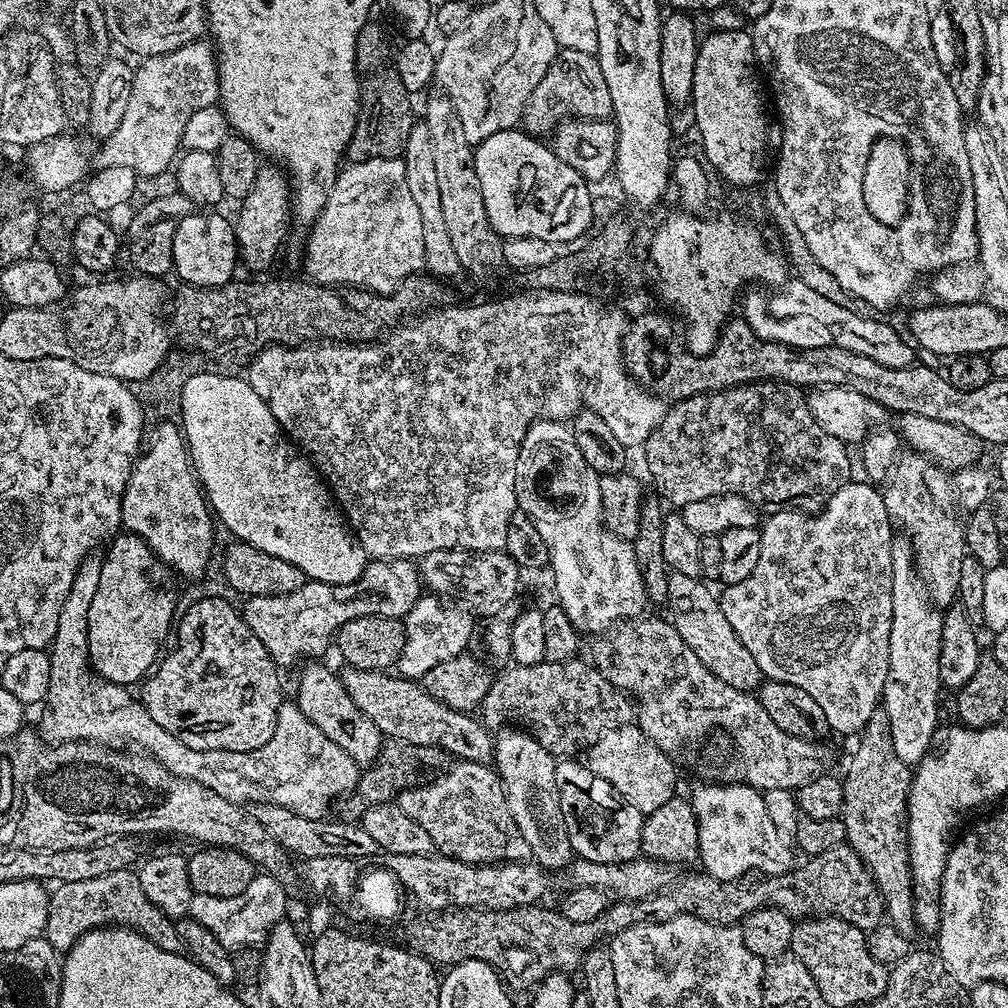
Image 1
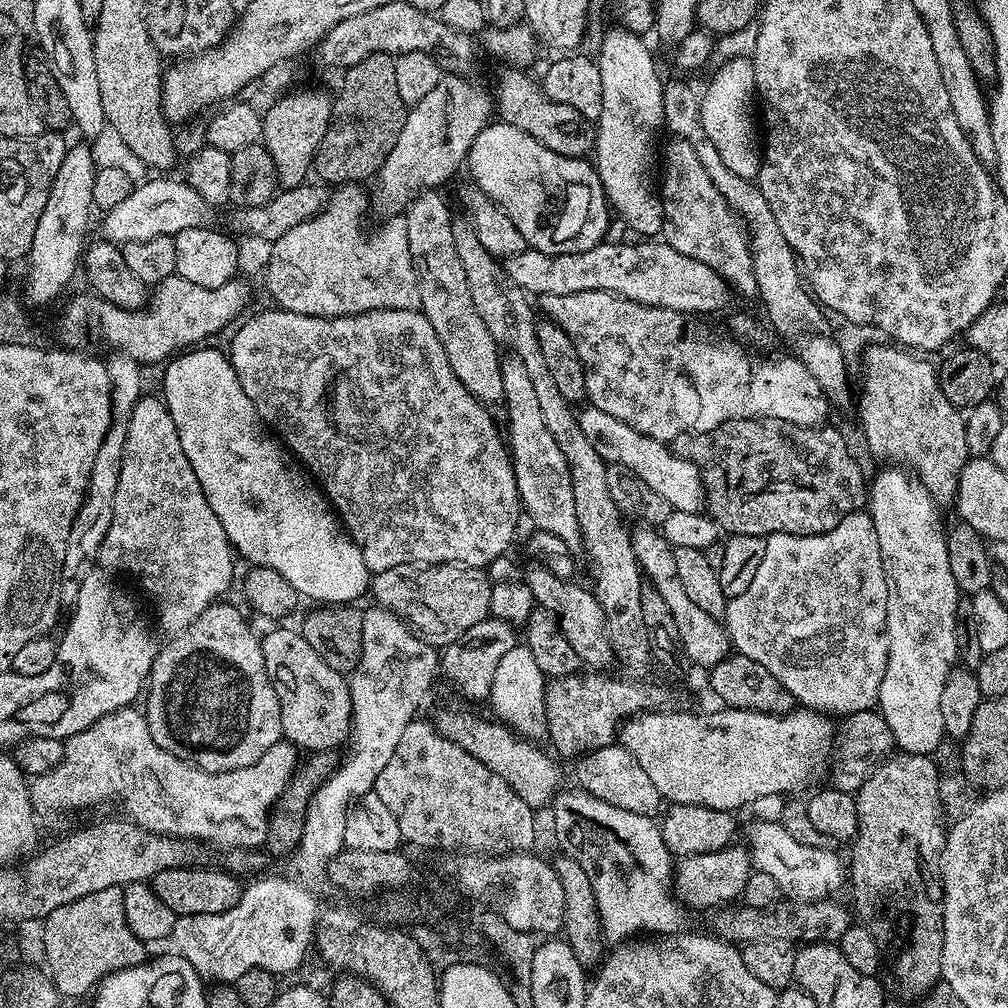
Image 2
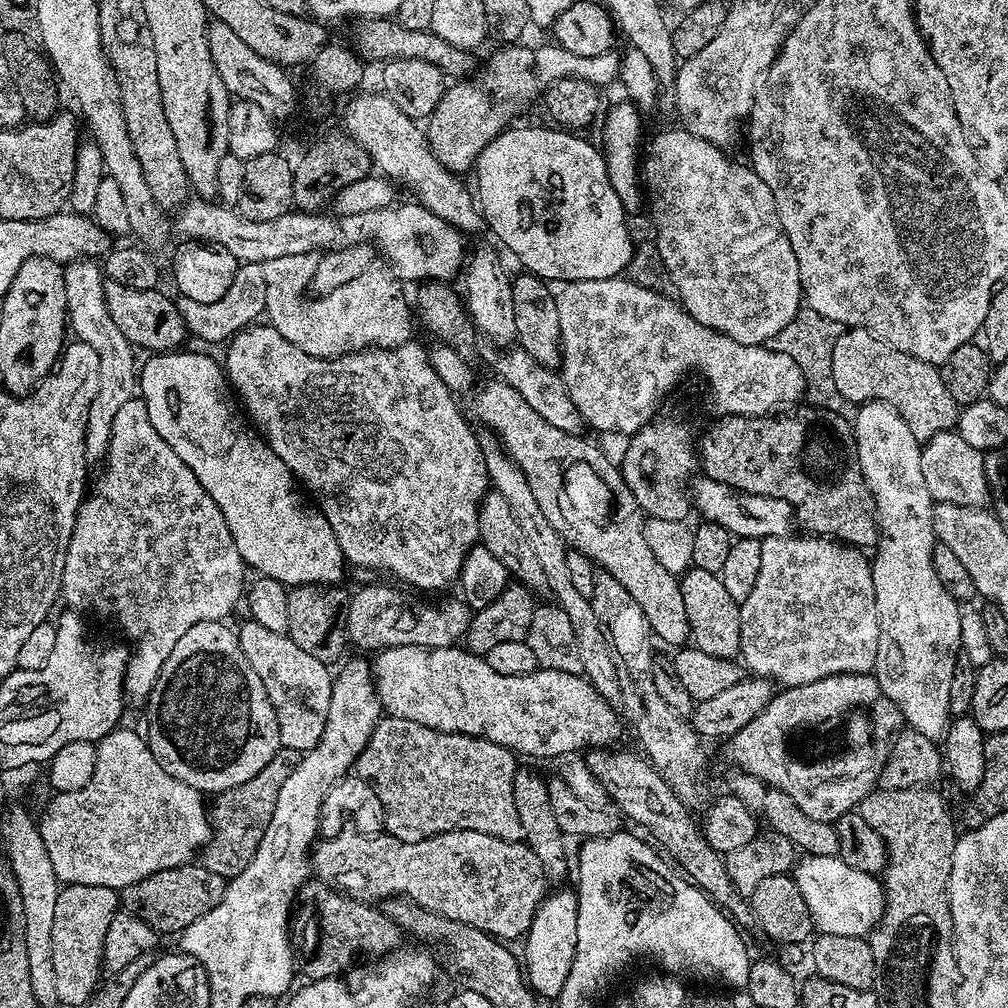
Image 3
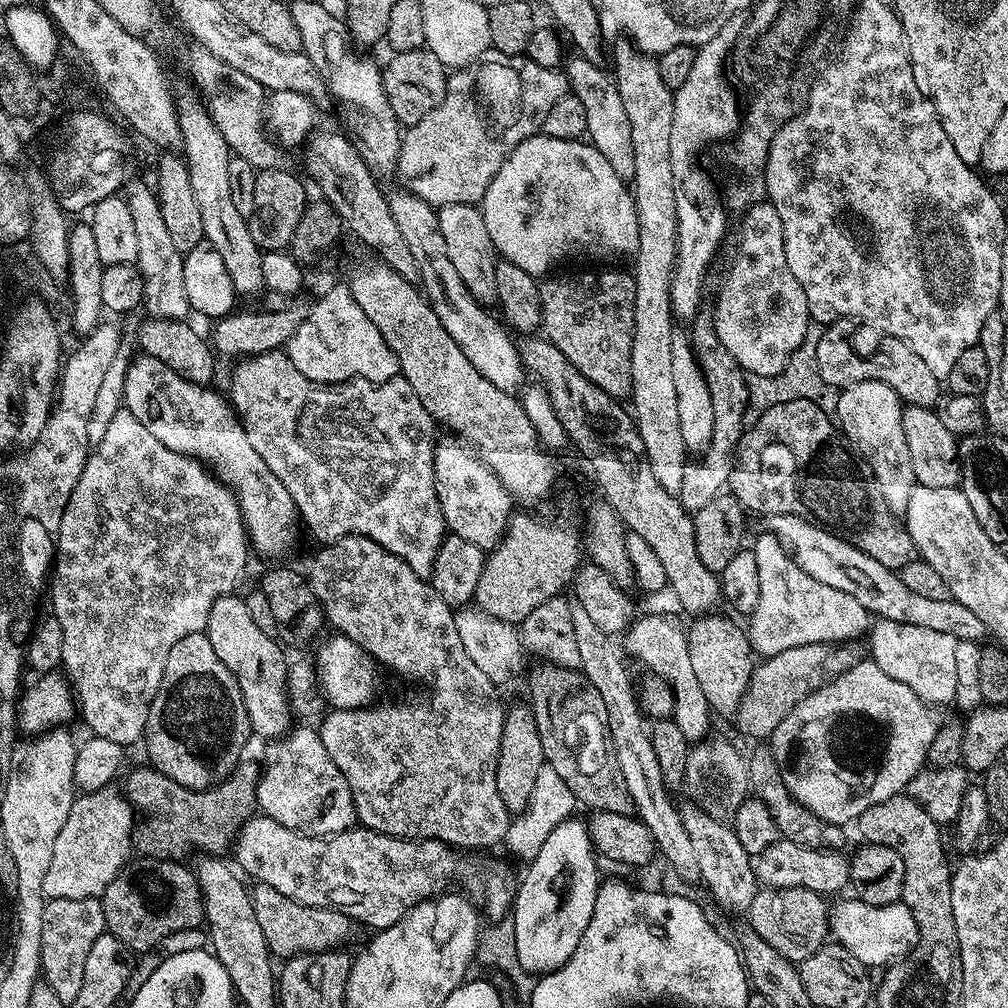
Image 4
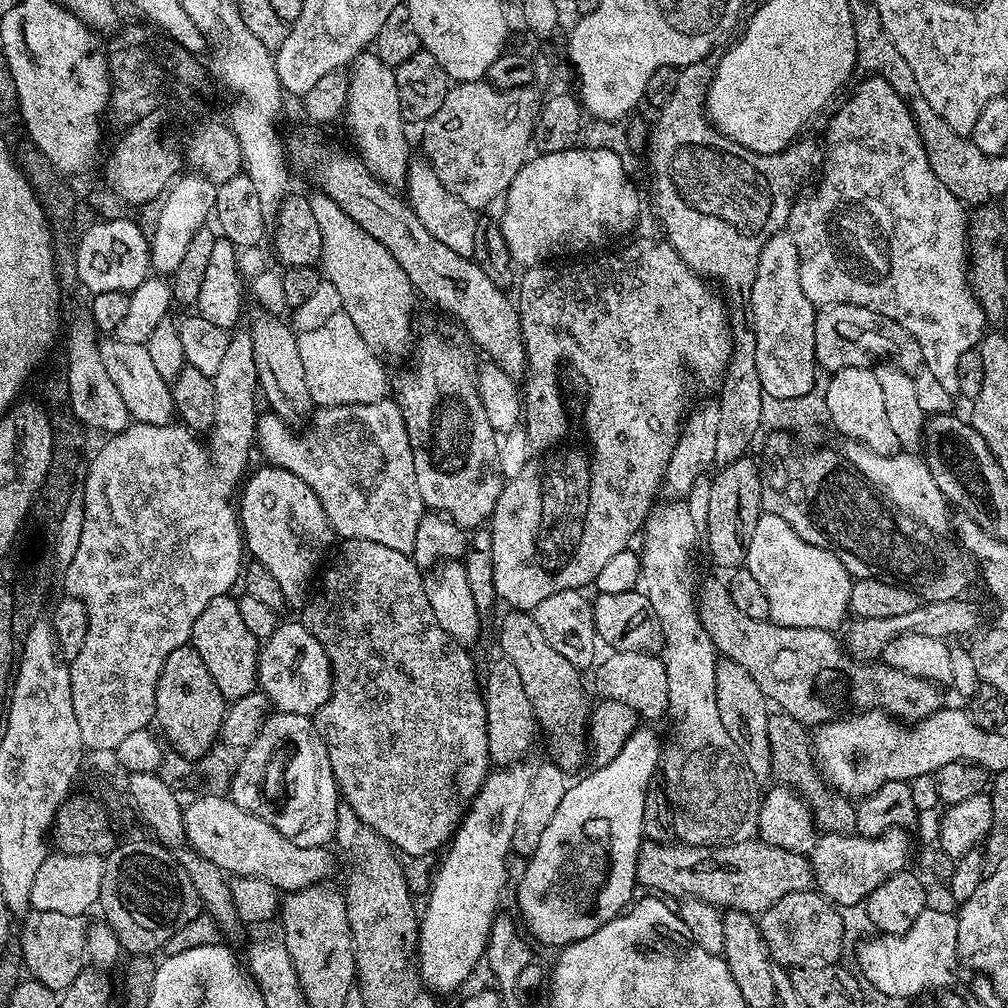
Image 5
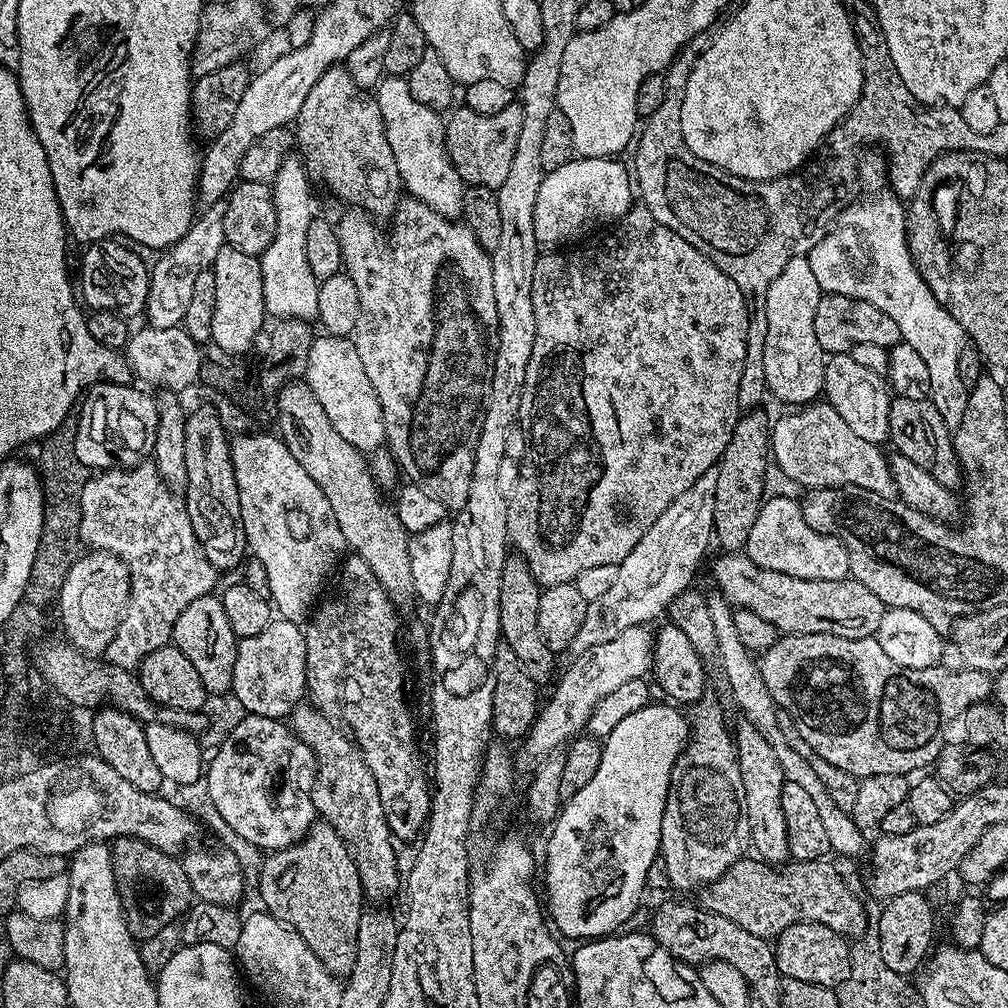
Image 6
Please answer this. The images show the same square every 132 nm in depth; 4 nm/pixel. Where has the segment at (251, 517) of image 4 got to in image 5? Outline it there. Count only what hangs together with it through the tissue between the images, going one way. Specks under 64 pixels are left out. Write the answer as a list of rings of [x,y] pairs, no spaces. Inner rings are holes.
[[[119,338],[101,339],[99,345],[102,362],[106,366],[106,374],[110,374],[110,382],[118,386],[126,402],[129,417],[142,424],[171,425],[177,415],[176,402],[172,397],[169,381],[158,374],[147,347],[143,344],[127,344]]]

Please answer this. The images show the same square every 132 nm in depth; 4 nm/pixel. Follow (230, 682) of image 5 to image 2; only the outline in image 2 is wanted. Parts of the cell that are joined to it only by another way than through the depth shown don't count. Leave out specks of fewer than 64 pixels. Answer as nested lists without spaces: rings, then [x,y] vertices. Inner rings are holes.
[[[295,627],[263,633],[260,645],[274,694],[278,694],[283,739],[309,753],[343,745],[352,730],[352,699],[345,673],[330,670]]]

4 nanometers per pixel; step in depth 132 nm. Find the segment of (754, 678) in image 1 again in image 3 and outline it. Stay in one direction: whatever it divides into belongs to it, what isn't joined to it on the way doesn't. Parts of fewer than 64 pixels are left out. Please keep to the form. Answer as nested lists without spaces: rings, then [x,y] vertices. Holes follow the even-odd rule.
[[[492,378],[477,394],[476,416],[488,427],[485,429],[495,433],[509,458],[520,467],[522,474],[526,474],[526,482],[530,482],[530,490],[534,490],[534,498],[537,499],[538,506],[542,506],[542,514],[546,514],[546,522],[554,526],[564,543],[589,556],[607,575],[613,576],[618,582],[622,582],[622,586],[626,586],[626,590],[630,590],[634,602],[642,606],[642,614],[646,614],[646,622],[652,628],[653,637],[657,641],[665,640],[668,644],[676,644],[675,646],[687,645],[690,633],[680,581],[670,574],[670,570],[666,570],[666,566],[662,566],[662,562],[658,562],[658,558],[654,558],[654,550],[650,550],[650,546],[646,544],[646,517],[641,512],[634,494],[630,494],[630,486],[626,486],[614,460],[598,445],[584,440],[583,435],[566,434],[566,430],[550,426],[550,422],[546,422],[542,414],[526,406],[526,398],[522,398],[518,390],[514,390],[499,378]]]

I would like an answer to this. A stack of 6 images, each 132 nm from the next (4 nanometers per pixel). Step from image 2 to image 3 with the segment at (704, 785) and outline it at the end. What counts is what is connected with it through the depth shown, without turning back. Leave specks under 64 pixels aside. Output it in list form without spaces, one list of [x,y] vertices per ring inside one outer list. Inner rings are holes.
[[[394,646],[393,648],[383,648],[377,651],[371,661],[372,665],[372,681],[376,683],[376,693],[380,699],[381,709],[389,716],[397,716],[398,718],[406,718],[406,722],[418,722],[418,726],[430,726],[430,730],[438,730],[439,732],[461,732],[467,736],[477,736],[483,740],[494,742],[498,746],[508,748],[511,752],[516,753],[517,757],[537,756],[540,760],[548,760],[551,756],[567,757],[569,754],[575,753],[576,748],[592,749],[592,750],[608,750],[613,746],[619,745],[620,740],[620,720],[622,724],[622,716],[619,711],[616,712],[613,705],[606,698],[602,698],[602,694],[598,692],[596,687],[590,683],[583,675],[575,676],[574,674],[566,674],[558,670],[550,670],[549,668],[537,667],[535,672],[523,672],[521,676],[514,674],[502,674],[498,670],[494,670],[494,666],[488,664],[487,659],[478,656],[474,652],[469,652],[467,647],[453,646],[449,648],[423,648],[422,646]],[[859,672],[777,691],[762,712],[744,729],[734,733],[727,744],[735,767],[763,781],[768,788],[790,794],[810,818],[834,822],[842,814],[853,811],[877,787],[892,741],[903,724],[904,716],[898,706],[882,694],[882,686],[878,686],[875,675]]]

